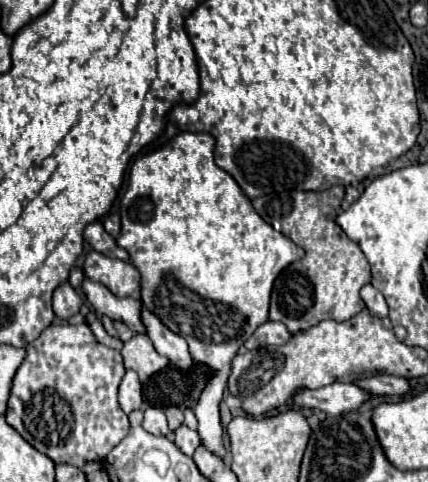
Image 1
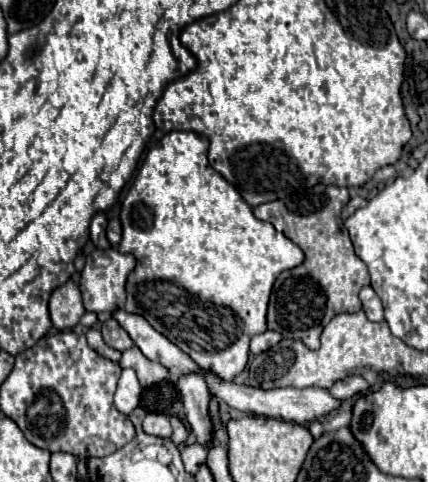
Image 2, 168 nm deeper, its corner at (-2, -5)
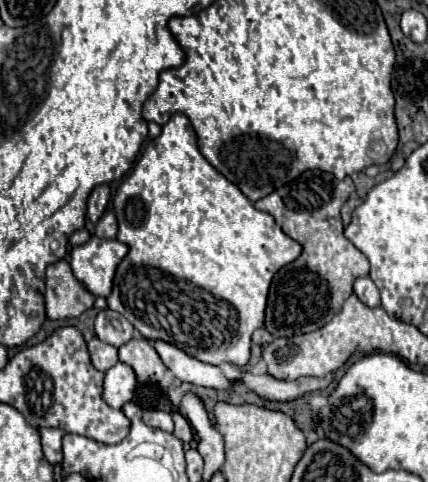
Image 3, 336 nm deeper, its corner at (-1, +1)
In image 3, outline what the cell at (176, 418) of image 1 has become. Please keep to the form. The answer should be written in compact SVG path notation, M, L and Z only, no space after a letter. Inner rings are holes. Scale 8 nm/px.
M173 412L173 420L175 420L175 430L173 430L173 434L175 434L179 440L183 440L183 442L191 442L191 440L193 440L193 430L191 430L189 420L185 420L185 416L179 414L179 412Z

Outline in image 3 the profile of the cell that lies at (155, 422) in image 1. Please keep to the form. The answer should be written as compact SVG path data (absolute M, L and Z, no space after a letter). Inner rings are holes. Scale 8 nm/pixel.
M145 410L143 412L143 422L151 428L159 428L165 432L173 432L173 420L169 412L161 412L161 410Z

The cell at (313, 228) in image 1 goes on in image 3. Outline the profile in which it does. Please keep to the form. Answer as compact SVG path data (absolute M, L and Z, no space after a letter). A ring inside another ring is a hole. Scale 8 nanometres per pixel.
M311 170L311 172L303 172L295 180L295 184L287 184L287 186L279 188L279 190L271 192L269 196L265 196L265 198L255 202L257 210L269 212L275 218L275 222L281 226L281 230L303 246L301 256L295 262L283 266L275 274L275 284L271 284L271 288L269 288L267 310L265 310L265 328L275 338L307 334L307 332L313 332L313 330L325 326L343 308L343 302L353 294L353 282L359 276L367 276L369 274L369 260L367 260L367 256L361 250L357 250L343 236L341 206L347 202L347 198L351 196L353 190L355 190L355 184L353 184L353 180L349 176L345 180L337 180L329 172Z

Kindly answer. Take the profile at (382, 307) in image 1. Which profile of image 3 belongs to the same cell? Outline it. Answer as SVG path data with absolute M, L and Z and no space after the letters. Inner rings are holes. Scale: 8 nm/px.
M363 276L363 278L357 278L355 284L353 284L353 292L359 296L361 302L365 302L367 306L371 308L377 308L381 306L381 300L379 300L379 290L377 286L373 284L373 280L369 276Z

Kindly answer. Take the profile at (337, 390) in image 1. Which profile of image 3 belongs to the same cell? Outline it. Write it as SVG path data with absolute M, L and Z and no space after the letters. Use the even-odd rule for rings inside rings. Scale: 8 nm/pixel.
M153 344L165 362L165 366L183 382L191 382L195 386L207 386L215 390L231 390L233 382L223 376L223 372L217 366L193 360L191 356L185 356L179 348L173 348L173 344Z

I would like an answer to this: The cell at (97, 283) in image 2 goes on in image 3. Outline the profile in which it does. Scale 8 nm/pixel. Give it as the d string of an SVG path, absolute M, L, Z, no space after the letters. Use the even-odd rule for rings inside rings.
M91 236L85 244L71 248L71 268L77 280L81 280L89 292L95 296L109 296L109 288L113 286L113 274L117 264L127 254L127 244L119 240L107 240Z

